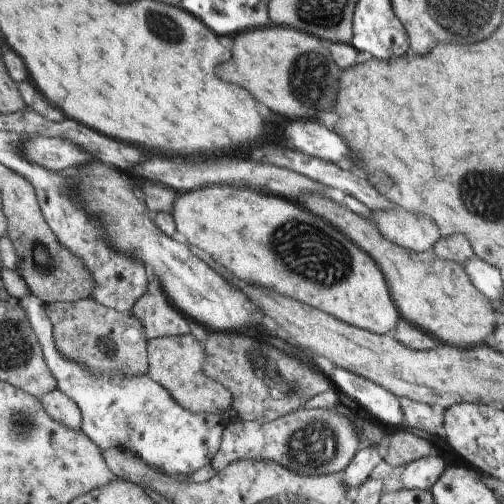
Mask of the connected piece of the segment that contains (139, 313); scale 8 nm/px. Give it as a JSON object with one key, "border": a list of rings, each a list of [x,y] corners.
{"border":[[[148,275],[147,282],[151,284],[151,290],[139,296],[129,310],[143,326],[146,338],[190,334],[188,319],[167,302],[164,290],[161,290],[155,278]]]}

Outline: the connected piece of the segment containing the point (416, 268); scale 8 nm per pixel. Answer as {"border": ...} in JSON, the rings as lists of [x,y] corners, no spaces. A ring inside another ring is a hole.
{"border":[[[307,194],[299,202],[313,214],[319,214],[327,223],[333,224],[375,262],[385,278],[400,318],[417,326],[425,334],[433,336],[438,344],[449,344],[457,348],[479,346],[484,344],[485,338],[493,332],[500,317],[493,310],[490,299],[483,296],[480,289],[469,282],[461,266],[439,258],[432,249],[413,252],[385,240],[371,221],[351,212],[327,196]]]}

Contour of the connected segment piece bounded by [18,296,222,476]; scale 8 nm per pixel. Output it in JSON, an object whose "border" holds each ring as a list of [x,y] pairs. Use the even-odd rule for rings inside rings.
{"border":[[[23,296],[18,300],[19,306],[25,312],[25,318],[41,346],[43,358],[49,368],[53,378],[56,380],[56,388],[59,392],[63,392],[67,398],[71,398],[78,406],[81,413],[80,430],[95,443],[99,449],[105,450],[107,447],[122,447],[130,453],[135,452],[137,456],[145,464],[157,466],[167,475],[189,475],[195,470],[201,469],[211,463],[214,455],[220,446],[220,435],[222,427],[220,426],[220,418],[217,415],[209,414],[192,414],[191,412],[179,407],[177,403],[171,399],[171,396],[157,384],[154,380],[143,376],[95,376],[91,374],[87,368],[83,368],[78,362],[73,362],[68,358],[63,358],[53,344],[52,324],[45,316],[44,304],[37,297]]]}

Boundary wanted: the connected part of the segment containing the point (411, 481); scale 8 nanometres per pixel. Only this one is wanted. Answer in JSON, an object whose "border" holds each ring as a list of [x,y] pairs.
{"border":[[[439,455],[411,462],[401,472],[402,489],[427,490],[438,480],[445,468],[443,458]]]}

